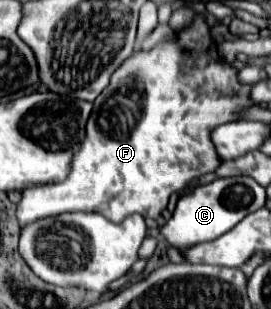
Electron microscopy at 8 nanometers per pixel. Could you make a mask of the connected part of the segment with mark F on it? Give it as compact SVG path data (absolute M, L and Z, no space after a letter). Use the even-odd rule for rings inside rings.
M201 16L179 32L175 40L159 44L151 52L133 54L123 62L123 68L115 70L103 96L93 102L93 112L85 126L85 140L71 160L69 176L63 182L33 186L23 192L17 204L19 226L23 228L35 220L65 212L99 212L111 222L121 222L129 214L141 214L163 222L161 212L169 196L185 188L193 178L213 172L219 166L221 158L209 140L211 128L237 120L237 112L253 104L249 100L249 88L249 84L239 84L237 70L221 60Z

